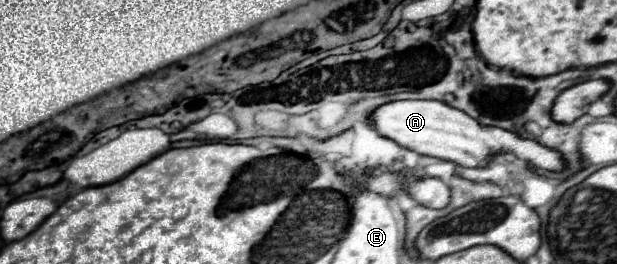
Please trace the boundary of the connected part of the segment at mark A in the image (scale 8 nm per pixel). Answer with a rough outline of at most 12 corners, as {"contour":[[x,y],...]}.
{"contour":[[394,100],[370,122],[384,138],[458,166],[502,150],[562,170],[556,150],[488,128],[438,100]]}

